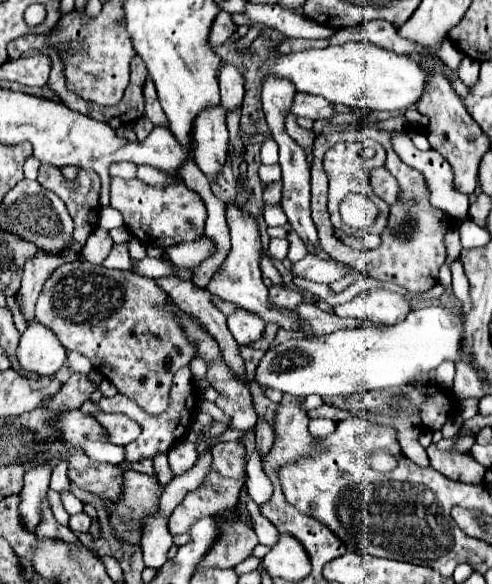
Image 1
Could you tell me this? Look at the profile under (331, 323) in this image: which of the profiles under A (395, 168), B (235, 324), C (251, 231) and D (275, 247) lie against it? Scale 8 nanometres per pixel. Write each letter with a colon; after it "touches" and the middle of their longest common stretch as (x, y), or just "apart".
A: apart
B: apart
C: touches (305, 321)
D: apart

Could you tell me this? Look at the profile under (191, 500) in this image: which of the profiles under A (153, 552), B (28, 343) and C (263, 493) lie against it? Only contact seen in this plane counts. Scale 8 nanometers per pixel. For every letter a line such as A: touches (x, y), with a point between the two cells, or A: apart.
A: touches (168, 526)
B: apart
C: touches (245, 469)

